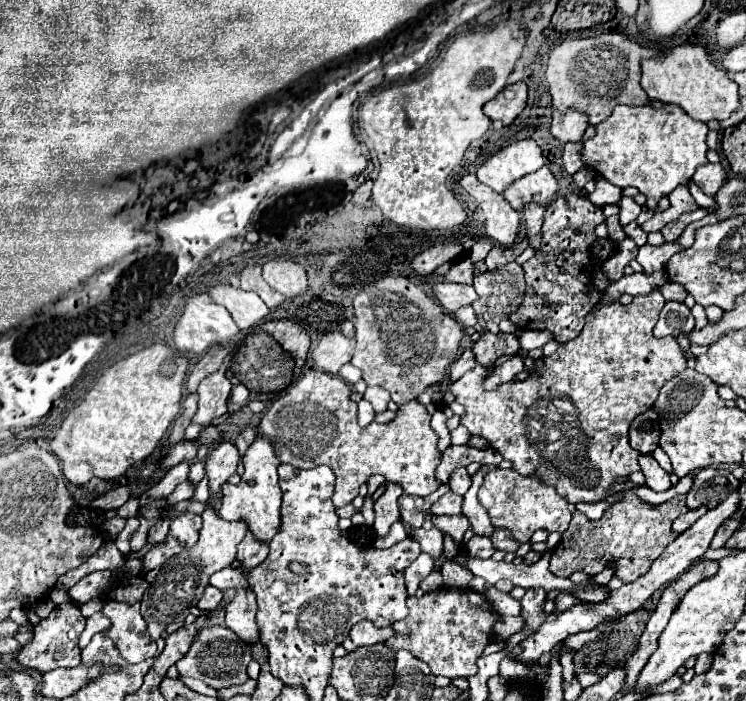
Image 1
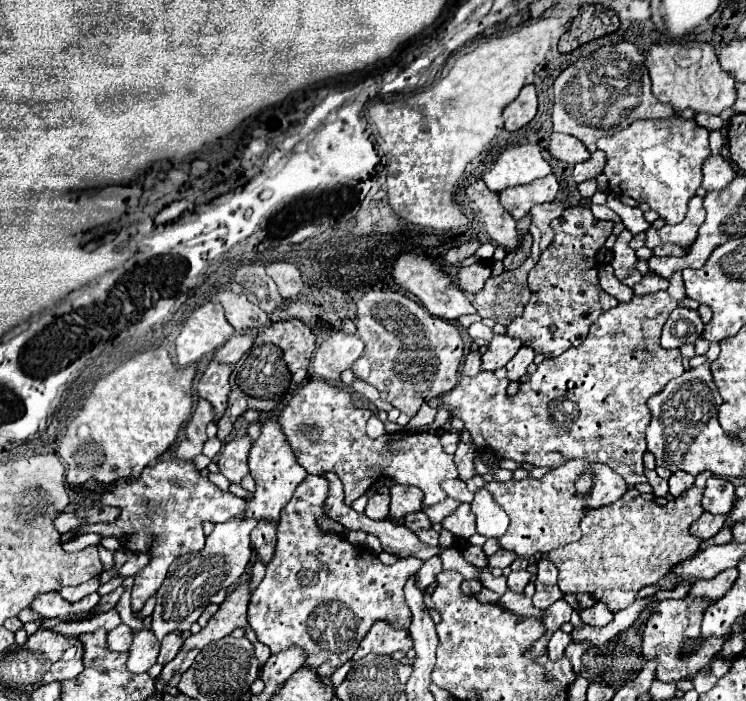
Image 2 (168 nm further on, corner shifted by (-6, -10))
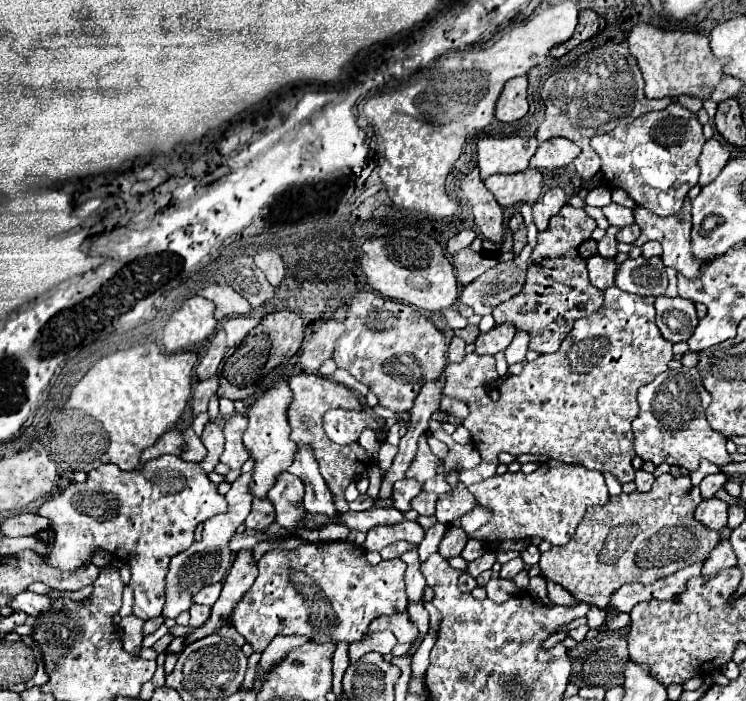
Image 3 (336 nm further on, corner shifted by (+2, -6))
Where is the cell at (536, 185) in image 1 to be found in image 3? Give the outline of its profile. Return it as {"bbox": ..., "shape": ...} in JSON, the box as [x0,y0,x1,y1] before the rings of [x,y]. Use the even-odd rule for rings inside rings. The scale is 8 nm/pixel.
{"bbox":[484,168,544,208],"shape":[[[528,168],[514,176],[494,174],[484,184],[502,208],[510,208],[514,204],[534,204],[542,194],[544,178],[538,170]]]}

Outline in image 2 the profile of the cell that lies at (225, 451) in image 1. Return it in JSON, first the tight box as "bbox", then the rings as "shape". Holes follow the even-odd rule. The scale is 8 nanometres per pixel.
{"bbox":[216,434,252,482],"shape":[[[248,434],[236,436],[230,442],[226,442],[216,456],[216,462],[220,466],[220,472],[230,482],[240,482],[248,474],[248,452],[250,452],[252,440]]]}

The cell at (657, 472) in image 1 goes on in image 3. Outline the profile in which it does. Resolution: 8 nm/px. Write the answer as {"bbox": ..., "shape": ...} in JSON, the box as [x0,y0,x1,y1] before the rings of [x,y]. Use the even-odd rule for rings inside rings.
{"bbox":[634,470,654,492],"shape":[[[638,470],[634,482],[638,486],[638,492],[648,492],[652,488],[652,484],[654,484],[654,474],[648,474],[644,470]]]}

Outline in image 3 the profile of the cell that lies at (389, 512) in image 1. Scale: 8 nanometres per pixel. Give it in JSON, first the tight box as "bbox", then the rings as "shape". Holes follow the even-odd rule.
{"bbox":[392,478,422,512],"shape":[[[404,478],[404,480],[396,482],[394,488],[392,488],[394,508],[400,510],[400,512],[408,512],[408,510],[412,510],[410,502],[412,502],[412,498],[418,496],[420,490],[422,490],[422,486],[420,486],[416,480],[408,480],[408,478]]]}

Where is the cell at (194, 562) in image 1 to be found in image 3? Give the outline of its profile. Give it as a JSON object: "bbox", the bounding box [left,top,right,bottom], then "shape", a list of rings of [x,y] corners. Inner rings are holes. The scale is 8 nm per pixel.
{"bbox":[162,474,252,618],"shape":[[[242,474],[236,482],[232,482],[232,488],[226,494],[228,512],[206,520],[204,530],[202,530],[202,540],[194,542],[188,550],[176,554],[170,560],[170,568],[168,568],[168,576],[166,576],[166,604],[164,604],[162,618],[176,618],[180,612],[190,610],[192,598],[200,588],[214,584],[214,582],[222,582],[222,578],[226,578],[226,574],[230,572],[232,552],[230,552],[228,544],[230,544],[232,536],[236,534],[238,526],[242,526],[246,516],[250,514],[250,504],[252,504],[252,496],[248,492],[250,478],[252,478],[252,474]]]}

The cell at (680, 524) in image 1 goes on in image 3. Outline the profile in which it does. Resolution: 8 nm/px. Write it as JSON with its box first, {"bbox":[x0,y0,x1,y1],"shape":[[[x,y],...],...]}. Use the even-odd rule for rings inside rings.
{"bbox":[694,498,728,530],"shape":[[[718,498],[702,500],[698,504],[698,508],[694,510],[694,518],[710,530],[722,530],[726,526],[726,518],[728,518],[726,510],[728,510],[728,504]]]}

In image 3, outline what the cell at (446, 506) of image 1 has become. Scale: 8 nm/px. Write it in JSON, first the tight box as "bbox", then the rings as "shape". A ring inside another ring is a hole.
{"bbox":[412,492,438,516],"shape":[[[420,492],[414,500],[412,500],[412,508],[422,514],[422,516],[434,516],[434,506],[436,506],[438,496],[432,496],[430,492]]]}

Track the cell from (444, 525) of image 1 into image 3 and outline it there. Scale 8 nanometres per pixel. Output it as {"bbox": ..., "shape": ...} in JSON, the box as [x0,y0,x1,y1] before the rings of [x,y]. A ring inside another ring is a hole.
{"bbox":[436,482,476,524],"shape":[[[454,482],[454,488],[450,494],[442,494],[436,504],[436,520],[440,524],[452,524],[454,520],[462,518],[464,514],[472,512],[476,506],[476,498],[468,488],[460,482]]]}

